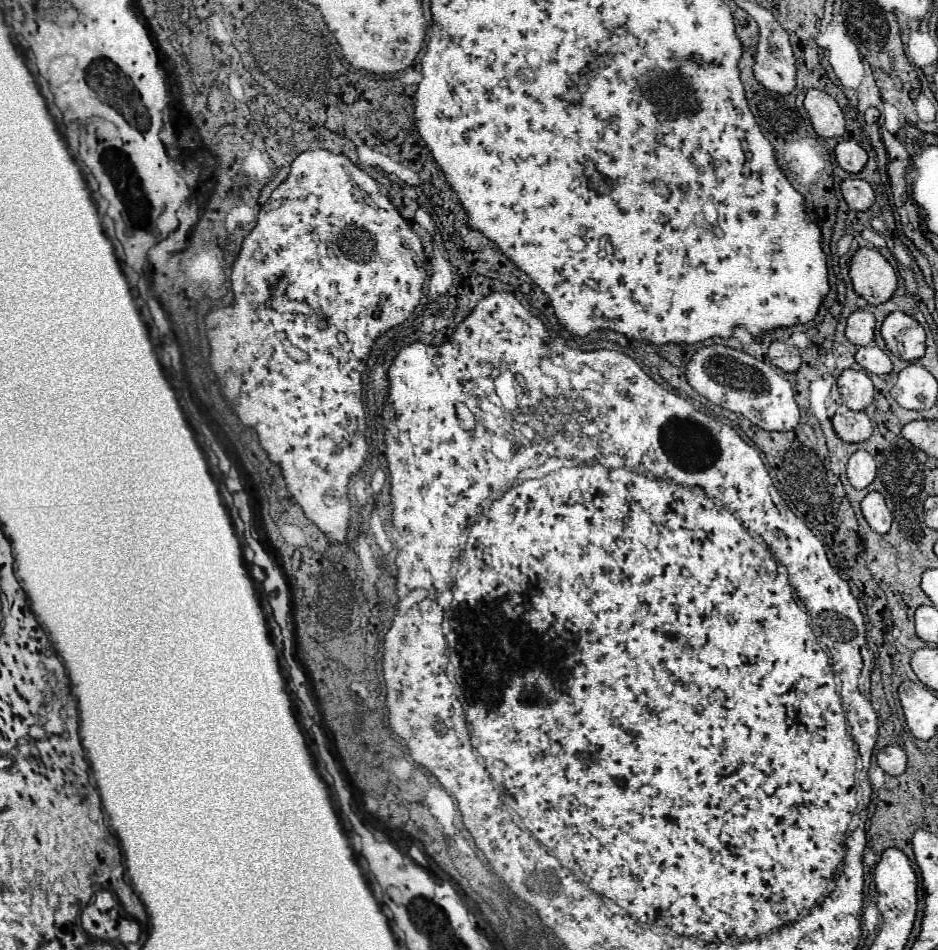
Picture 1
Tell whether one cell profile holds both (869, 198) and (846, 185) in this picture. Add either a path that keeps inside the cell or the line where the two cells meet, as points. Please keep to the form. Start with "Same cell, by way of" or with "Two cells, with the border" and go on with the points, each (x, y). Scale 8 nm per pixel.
Same cell, by way of (860, 183)

